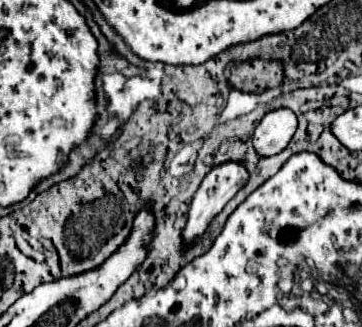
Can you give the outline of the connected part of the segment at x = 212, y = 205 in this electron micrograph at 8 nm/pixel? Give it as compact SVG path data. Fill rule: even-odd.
M222 163L214 167L196 191L186 227L182 229L182 243L190 247L208 229L208 223L224 209L224 205L246 185L248 171L242 163Z

